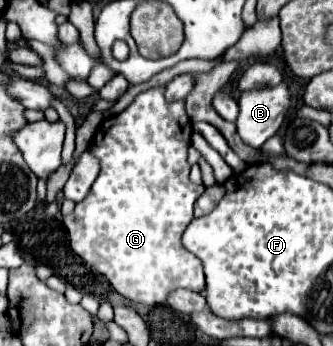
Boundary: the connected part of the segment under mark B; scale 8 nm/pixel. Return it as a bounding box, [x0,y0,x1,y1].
[235,83,289,149]

